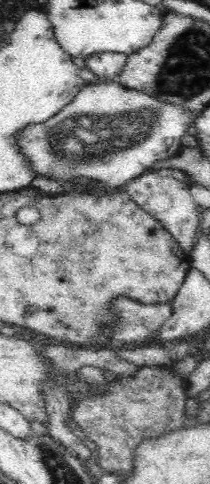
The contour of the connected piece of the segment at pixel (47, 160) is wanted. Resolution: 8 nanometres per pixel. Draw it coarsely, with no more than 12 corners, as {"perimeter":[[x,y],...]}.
{"perimeter":[[117,80],[16,142],[36,177],[123,189],[194,114]]}

